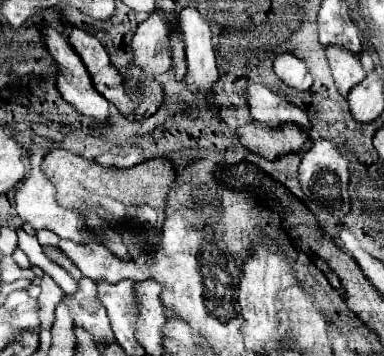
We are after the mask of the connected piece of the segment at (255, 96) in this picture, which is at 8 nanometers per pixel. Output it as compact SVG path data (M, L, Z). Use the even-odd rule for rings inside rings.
M261 84L247 86L247 102L251 106L251 116L269 128L279 128L281 124L295 124L305 132L311 130L309 118L301 108L289 104Z

